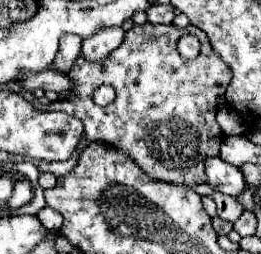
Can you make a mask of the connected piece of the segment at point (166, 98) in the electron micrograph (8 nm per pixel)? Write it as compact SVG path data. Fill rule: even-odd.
M152 23L134 25L126 31L124 43L104 63L88 63L78 57L68 75L76 83L72 97L54 101L46 105L44 111L66 111L68 115L78 117L84 121L84 137L68 161L34 161L42 173L62 177L76 167L86 143L106 141L128 153L154 179L186 187L206 181L204 159L218 155L224 139L216 123L216 99L226 93L232 73L226 69L224 61L214 55L204 31L194 25L184 29ZM186 33L200 39L202 47L196 59L184 59L176 49L178 39ZM100 85L112 85L116 89L116 99L108 107L98 107L92 101L92 93Z

